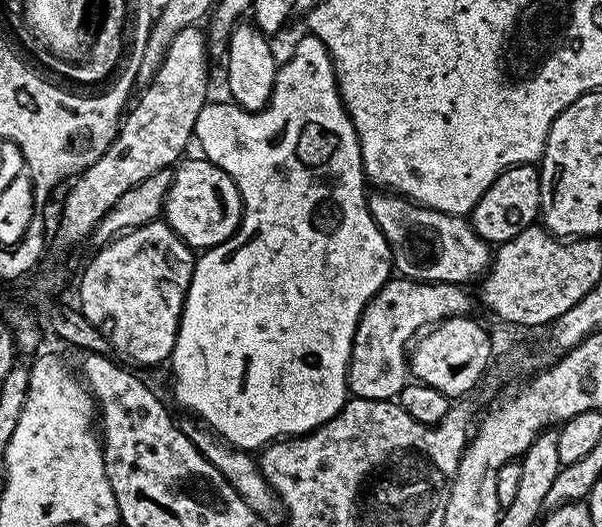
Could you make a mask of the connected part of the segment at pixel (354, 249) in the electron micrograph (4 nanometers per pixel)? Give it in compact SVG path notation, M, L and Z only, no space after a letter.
M311 33L296 43L292 56L279 64L274 89L270 101L261 111L244 111L231 101L205 103L202 113L198 113L195 142L200 142L203 158L208 159L218 169L229 174L234 185L240 191L243 203L243 215L236 232L216 247L205 250L195 260L192 268L192 280L188 286L188 296L184 298L184 311L180 315L180 324L176 334L176 344L170 356L172 363L172 395L180 407L193 411L205 428L219 435L225 443L249 453L259 452L269 443L285 437L308 435L316 427L333 419L344 408L349 398L348 362L354 339L354 329L360 320L364 306L372 300L393 274L392 254L386 237L372 220L368 211L368 195L364 191L366 176L364 159L360 155L360 142L348 110L340 99L340 88L336 85L336 70L326 45L315 39Z

